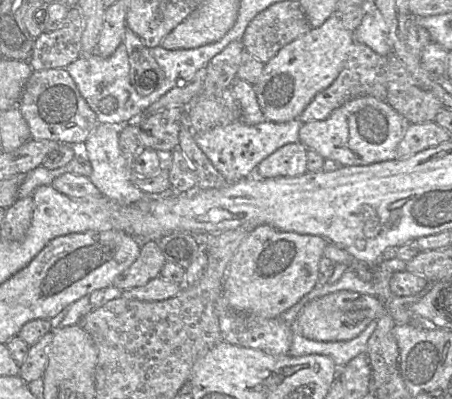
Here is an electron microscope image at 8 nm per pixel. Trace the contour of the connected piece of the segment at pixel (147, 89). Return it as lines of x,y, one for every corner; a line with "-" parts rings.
126,28
123,43
129,57
130,82
138,94
147,96
162,85
165,74
150,54
149,48
129,28

